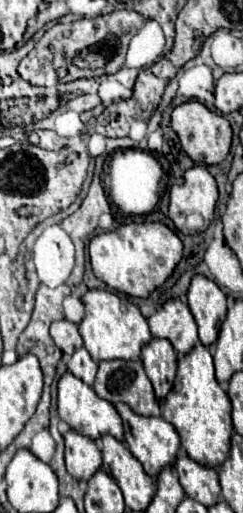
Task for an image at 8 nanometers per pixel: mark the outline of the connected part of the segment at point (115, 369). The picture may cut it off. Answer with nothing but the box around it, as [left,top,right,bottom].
[92,362,160,416]

